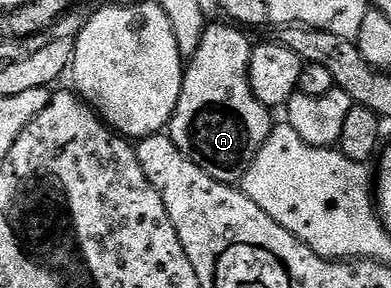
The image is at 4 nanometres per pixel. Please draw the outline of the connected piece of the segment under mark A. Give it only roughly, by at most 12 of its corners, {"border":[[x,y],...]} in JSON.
{"border":[[210,23],[167,135],[236,185],[275,120],[249,81],[253,44]]}

